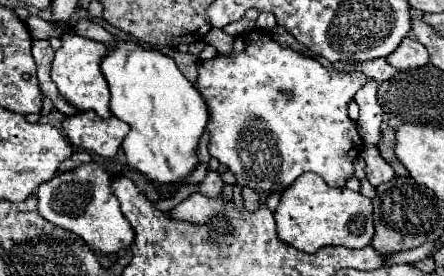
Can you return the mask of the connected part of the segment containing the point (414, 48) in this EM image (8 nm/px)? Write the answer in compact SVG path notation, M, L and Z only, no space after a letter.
M406 37L398 45L398 49L390 57L386 57L386 59L396 69L418 69L418 67L428 63L428 51L418 41Z

